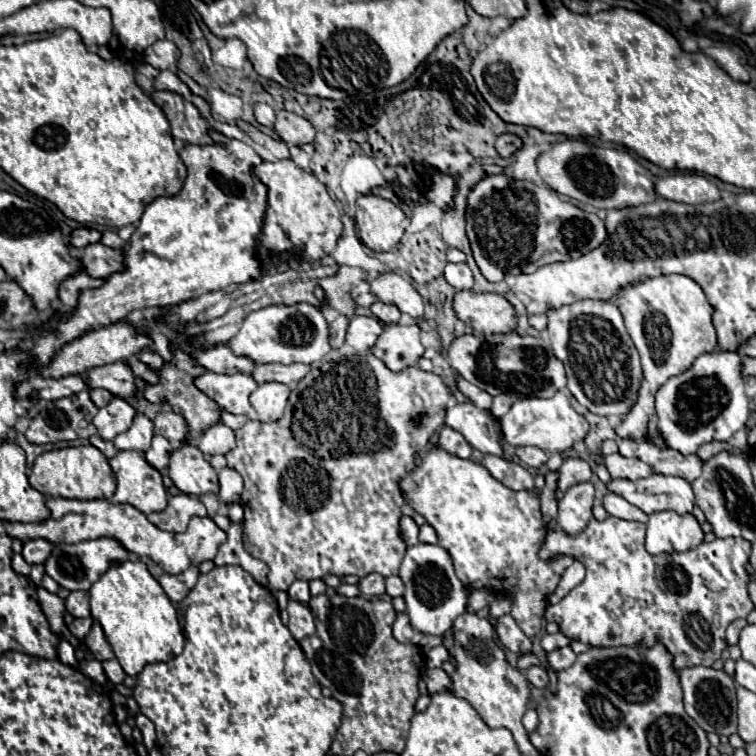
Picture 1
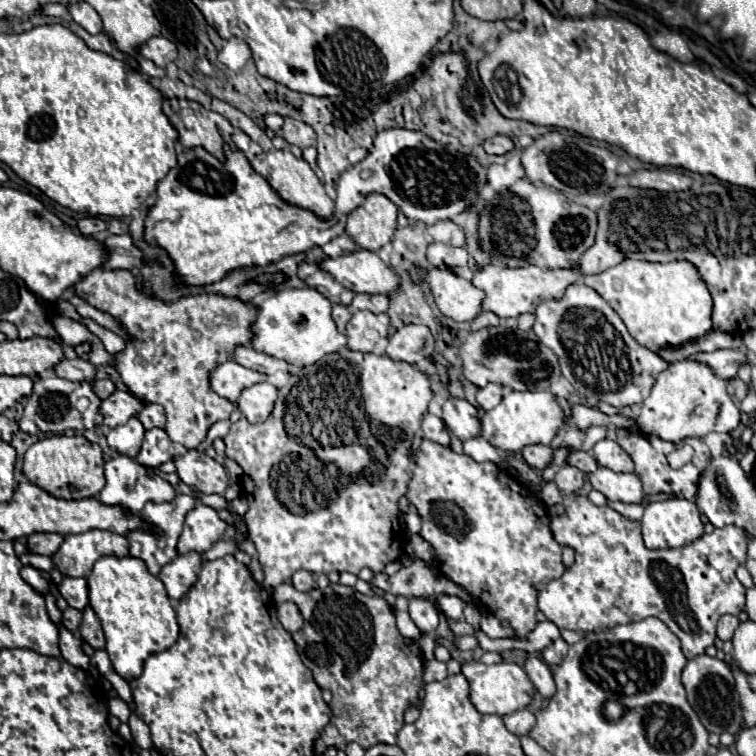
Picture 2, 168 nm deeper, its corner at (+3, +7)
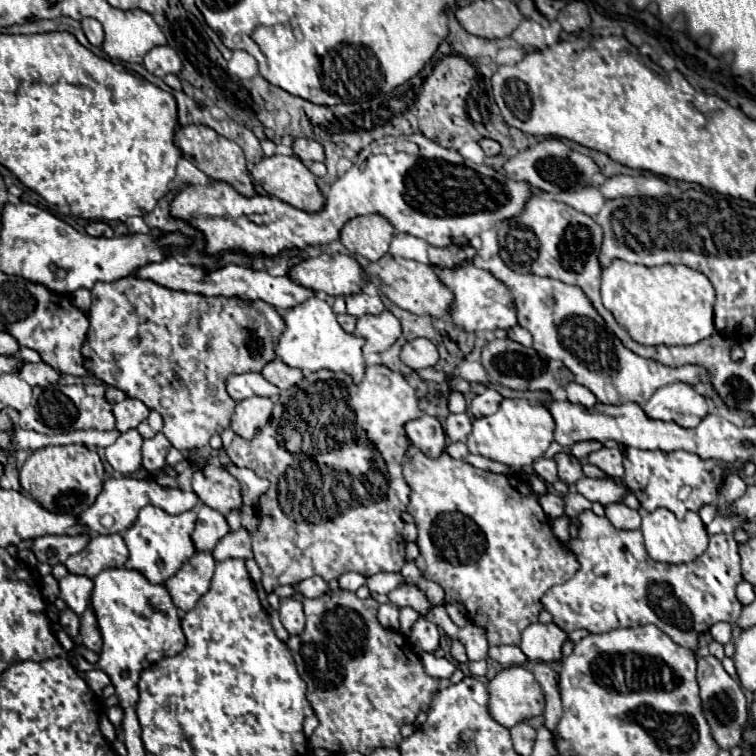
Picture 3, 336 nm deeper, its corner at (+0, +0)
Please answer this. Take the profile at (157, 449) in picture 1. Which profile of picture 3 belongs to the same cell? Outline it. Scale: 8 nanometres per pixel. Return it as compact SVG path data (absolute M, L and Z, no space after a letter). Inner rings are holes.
M157 433L151 439L145 439L143 441L143 449L141 449L143 451L143 467L149 473L155 473L155 471L163 469L169 447L171 447L171 443L169 443L169 439L163 433Z

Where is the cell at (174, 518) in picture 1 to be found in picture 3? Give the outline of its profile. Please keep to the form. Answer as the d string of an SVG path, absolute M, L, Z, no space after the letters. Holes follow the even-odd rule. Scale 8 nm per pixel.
M147 505L139 511L135 523L123 533L123 539L129 549L129 559L125 563L127 569L135 569L143 573L151 583L163 585L169 577L173 577L185 561L195 555L195 545L191 533L195 529L197 513L185 511L181 515L169 515L163 509Z

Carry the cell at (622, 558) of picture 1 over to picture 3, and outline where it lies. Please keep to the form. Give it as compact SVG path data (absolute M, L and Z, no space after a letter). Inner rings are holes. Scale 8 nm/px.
M583 511L579 515L579 521L579 535L571 543L581 567L575 573L575 577L561 585L553 585L541 599L543 607L553 615L553 623L557 623L563 631L571 633L575 629L587 629L589 633L605 633L619 627L655 625L663 633L667 633L677 645L695 651L697 637L705 633L713 623L735 623L739 619L743 605L735 597L735 587L743 581L743 577L737 541L733 539L733 535L713 535L709 539L707 551L701 557L697 557L691 563L669 565L653 561L647 555L641 531L617 529L607 517L597 517L593 511Z

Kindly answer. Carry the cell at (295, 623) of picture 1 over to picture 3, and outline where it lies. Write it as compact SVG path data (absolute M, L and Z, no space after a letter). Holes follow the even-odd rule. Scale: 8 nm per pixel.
M287 597L279 601L279 617L283 627L289 631L289 635L301 635L305 629L305 615L301 601Z

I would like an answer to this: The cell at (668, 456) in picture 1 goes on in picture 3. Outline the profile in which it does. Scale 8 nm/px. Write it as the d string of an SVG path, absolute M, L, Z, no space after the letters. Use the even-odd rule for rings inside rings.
M627 449L625 457L623 457L623 467L625 467L625 475L623 475L623 483L627 485L627 489L639 499L641 507L645 511L655 511L659 507L665 507L673 513L679 515L679 499L677 493L683 485L691 487L689 497L683 501L685 509L691 511L699 511L703 505L709 503L717 503L719 499L719 487L723 483L723 467L719 461L707 459L703 461L699 455L695 453L687 453L687 451L643 451L643 449Z

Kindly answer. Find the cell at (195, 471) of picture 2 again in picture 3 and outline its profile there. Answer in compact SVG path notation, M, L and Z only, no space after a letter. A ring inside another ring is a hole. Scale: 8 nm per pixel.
M207 465L193 473L193 491L211 509L229 515L233 509L241 509L241 485L223 467Z

